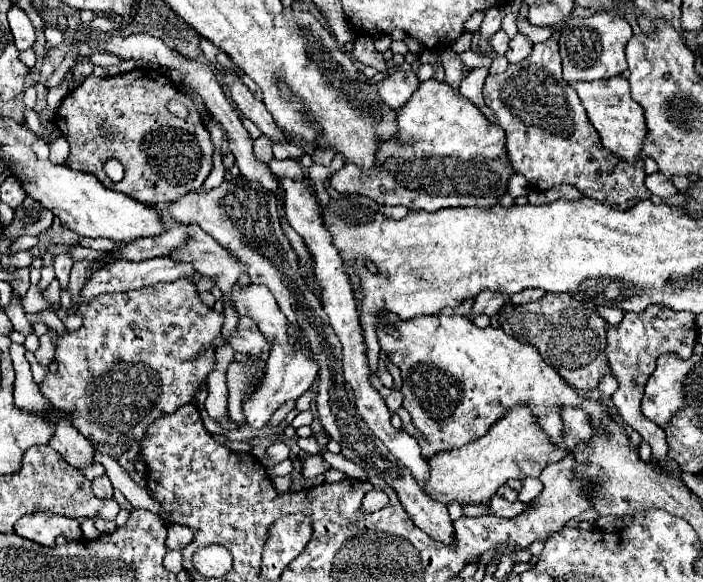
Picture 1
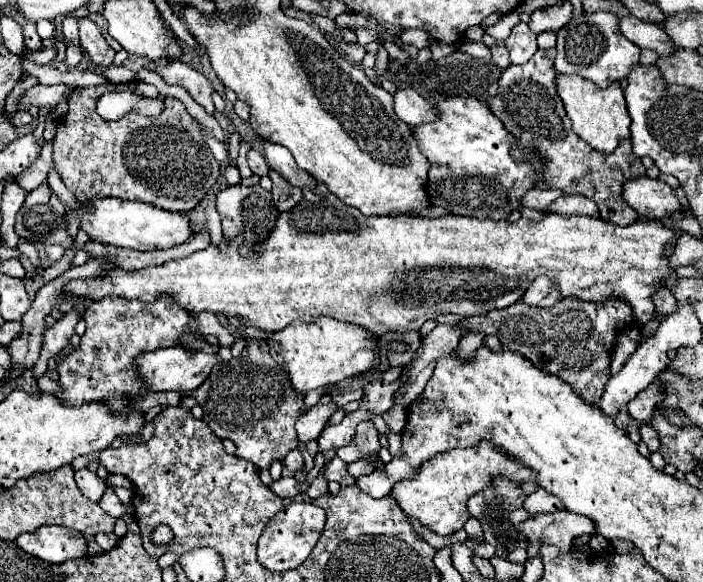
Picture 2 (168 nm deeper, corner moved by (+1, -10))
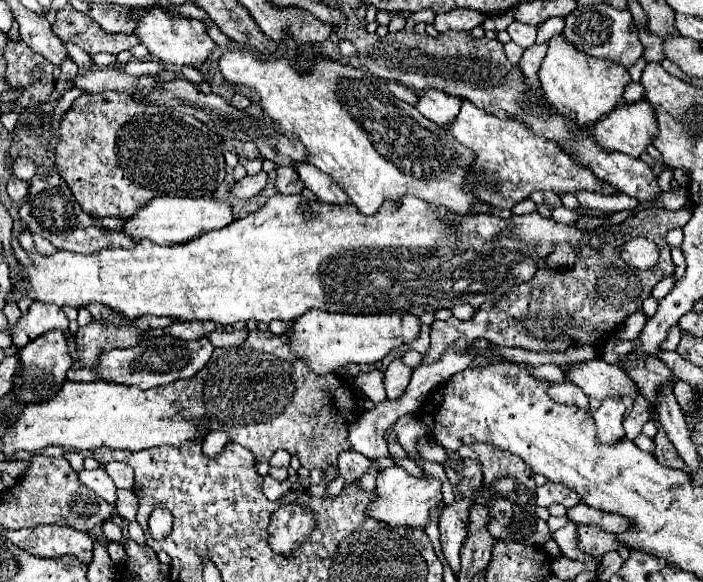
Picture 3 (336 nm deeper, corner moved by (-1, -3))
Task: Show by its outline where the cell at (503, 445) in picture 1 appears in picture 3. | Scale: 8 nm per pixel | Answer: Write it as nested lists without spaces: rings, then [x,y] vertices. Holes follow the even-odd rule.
[[[391,466],[379,472],[377,476],[377,500],[369,506],[369,516],[389,524],[389,526],[413,526],[425,528],[431,520],[433,508],[443,508],[443,494],[441,494],[441,480],[431,474],[411,476],[401,466]]]

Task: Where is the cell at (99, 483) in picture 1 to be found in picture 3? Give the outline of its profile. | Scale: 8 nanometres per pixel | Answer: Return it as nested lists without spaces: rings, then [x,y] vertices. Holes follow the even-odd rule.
[[[117,490],[117,514],[127,522],[135,520],[137,514],[137,496],[131,490]]]

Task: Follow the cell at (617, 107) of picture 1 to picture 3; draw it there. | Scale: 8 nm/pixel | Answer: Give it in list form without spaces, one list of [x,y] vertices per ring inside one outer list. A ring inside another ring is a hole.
[[[561,34],[553,36],[549,42],[547,56],[539,70],[539,80],[547,102],[559,114],[575,120],[575,124],[581,128],[593,126],[615,108],[627,104],[623,92],[625,86],[631,82],[629,72],[623,66],[611,64],[609,60],[593,60],[591,56],[575,50],[575,46],[569,44]]]

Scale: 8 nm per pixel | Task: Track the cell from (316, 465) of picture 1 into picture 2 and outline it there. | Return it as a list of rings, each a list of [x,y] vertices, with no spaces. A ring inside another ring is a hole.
[[[333,457],[333,461],[327,465],[325,475],[327,475],[329,481],[337,481],[337,483],[341,483],[343,487],[355,483],[355,479],[347,473],[347,463],[343,463],[339,457]]]

